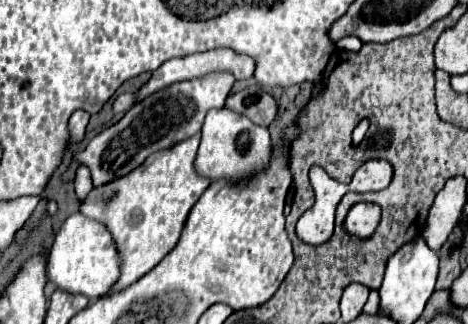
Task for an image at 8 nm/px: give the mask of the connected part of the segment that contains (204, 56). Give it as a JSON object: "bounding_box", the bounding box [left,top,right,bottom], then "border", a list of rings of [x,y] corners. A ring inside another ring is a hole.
{"bounding_box":[135,49,255,103],"border":[[[213,49],[205,53],[187,55],[181,59],[169,59],[157,71],[153,71],[151,79],[137,91],[135,103],[141,101],[141,97],[145,99],[151,93],[157,93],[159,89],[173,85],[177,81],[197,79],[217,71],[227,71],[235,75],[235,79],[249,79],[255,71],[255,63],[249,55],[239,55],[231,49]]]}

